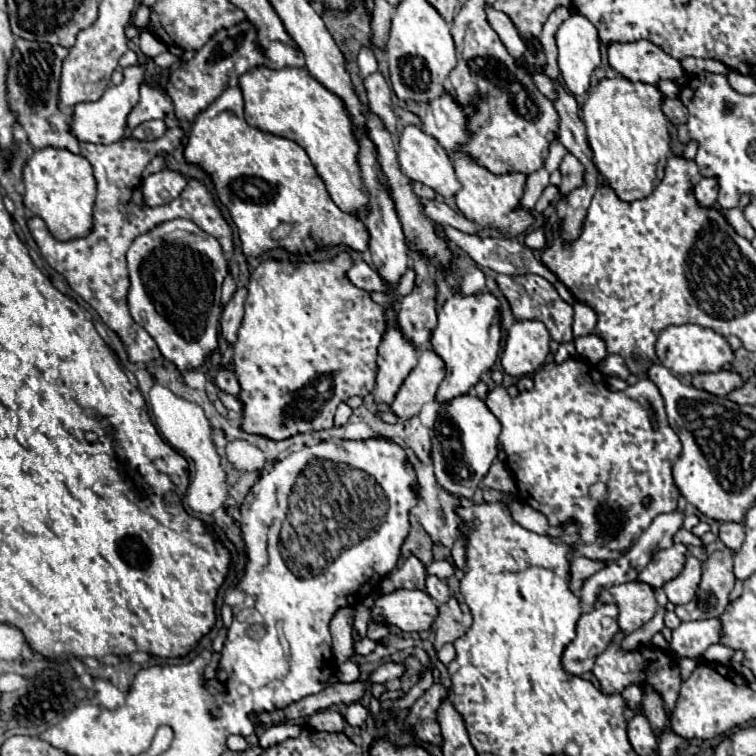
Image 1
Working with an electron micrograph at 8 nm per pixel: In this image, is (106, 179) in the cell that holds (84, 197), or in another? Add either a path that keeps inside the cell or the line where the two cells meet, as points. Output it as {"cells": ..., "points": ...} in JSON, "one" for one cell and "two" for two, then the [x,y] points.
{"cells":"two","points":[[85,237],[91,234],[94,228],[93,212],[96,200],[96,180],[91,163],[87,158],[81,156],[80,153]]}

